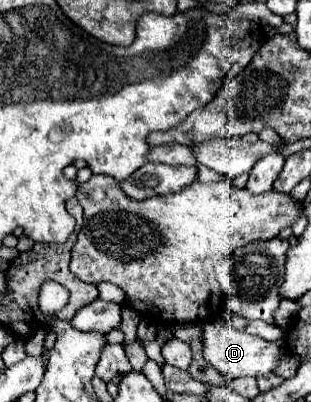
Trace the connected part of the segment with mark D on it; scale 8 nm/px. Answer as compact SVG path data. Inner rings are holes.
M228 319L210 321L204 325L204 357L228 381L238 379L238 377L270 375L274 371L274 367L280 363L282 355L284 355L284 343L282 341L270 343L258 335L246 335L242 331L236 331Z

